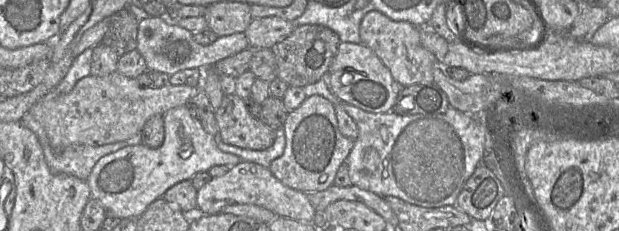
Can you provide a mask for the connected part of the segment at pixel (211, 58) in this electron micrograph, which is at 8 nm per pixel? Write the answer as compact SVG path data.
M149 16L139 21L137 33L137 50L145 60L147 70L155 70L172 75L184 69L208 68L218 61L232 56L249 47L244 32L220 36L209 45L197 43L192 33L169 22L166 17Z

